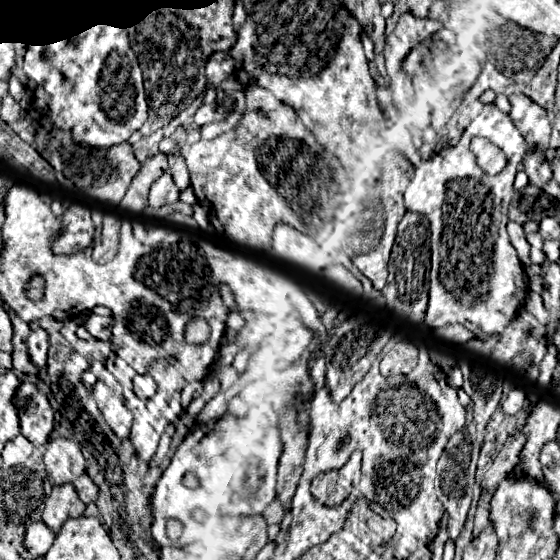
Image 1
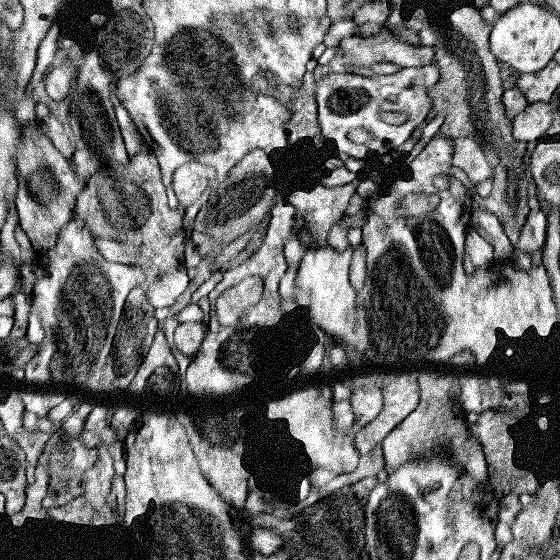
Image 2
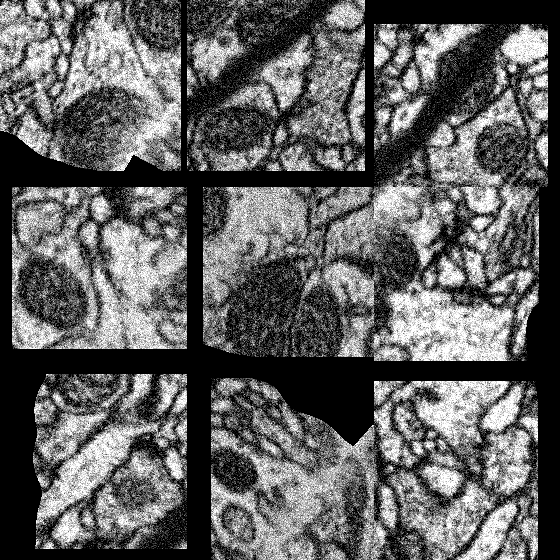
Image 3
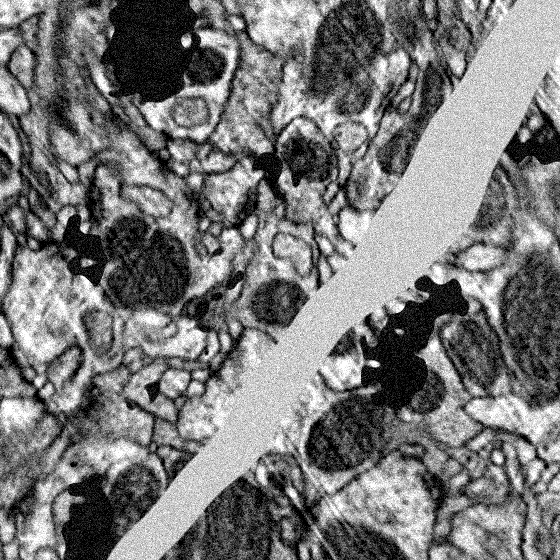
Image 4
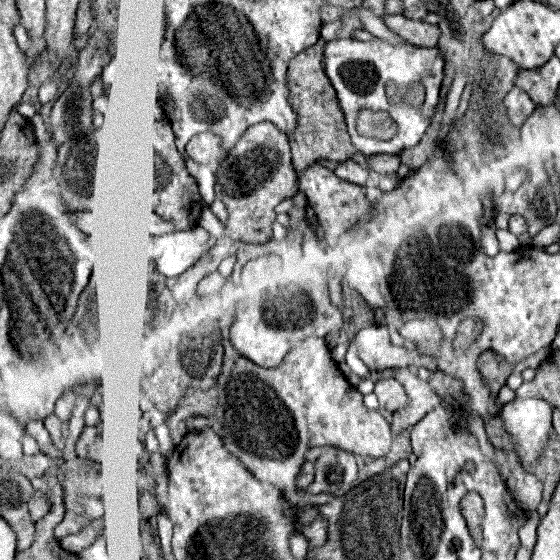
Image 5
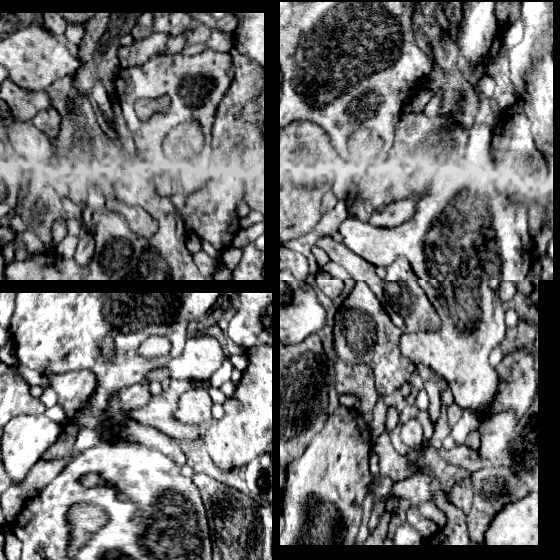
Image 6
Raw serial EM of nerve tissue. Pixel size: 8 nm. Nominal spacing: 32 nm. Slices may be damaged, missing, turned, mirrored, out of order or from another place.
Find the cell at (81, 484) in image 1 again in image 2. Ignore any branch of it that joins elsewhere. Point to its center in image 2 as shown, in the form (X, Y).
(517, 103)

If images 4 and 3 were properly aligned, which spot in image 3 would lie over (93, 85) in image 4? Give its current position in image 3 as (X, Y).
(324, 516)

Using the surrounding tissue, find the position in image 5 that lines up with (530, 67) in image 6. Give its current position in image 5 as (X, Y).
(7, 76)

